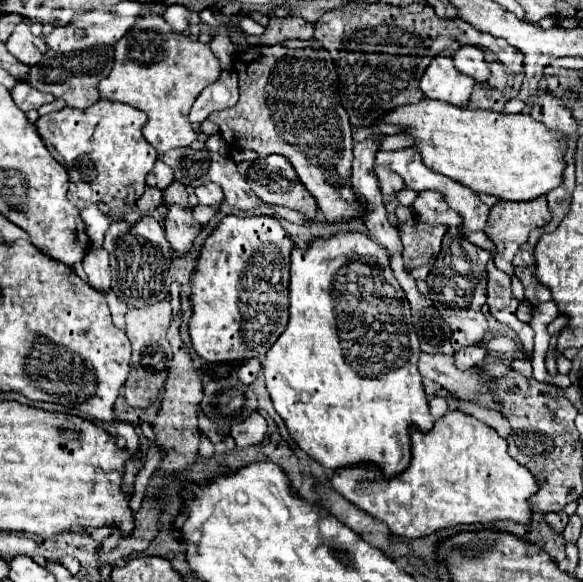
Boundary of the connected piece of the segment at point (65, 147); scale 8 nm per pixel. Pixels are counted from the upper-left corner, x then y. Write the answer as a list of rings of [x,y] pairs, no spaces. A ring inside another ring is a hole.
[[[100,100],[86,110],[74,110],[66,106],[60,112],[52,112],[38,118],[36,122],[38,134],[42,136],[46,148],[54,154],[54,158],[62,166],[68,168],[68,176],[70,176],[68,200],[76,208],[106,204],[110,210],[128,210],[136,204],[140,194],[144,194],[146,174],[154,168],[154,162],[158,160],[158,152],[142,136],[144,124],[146,124],[146,114],[142,110],[112,100]]]

